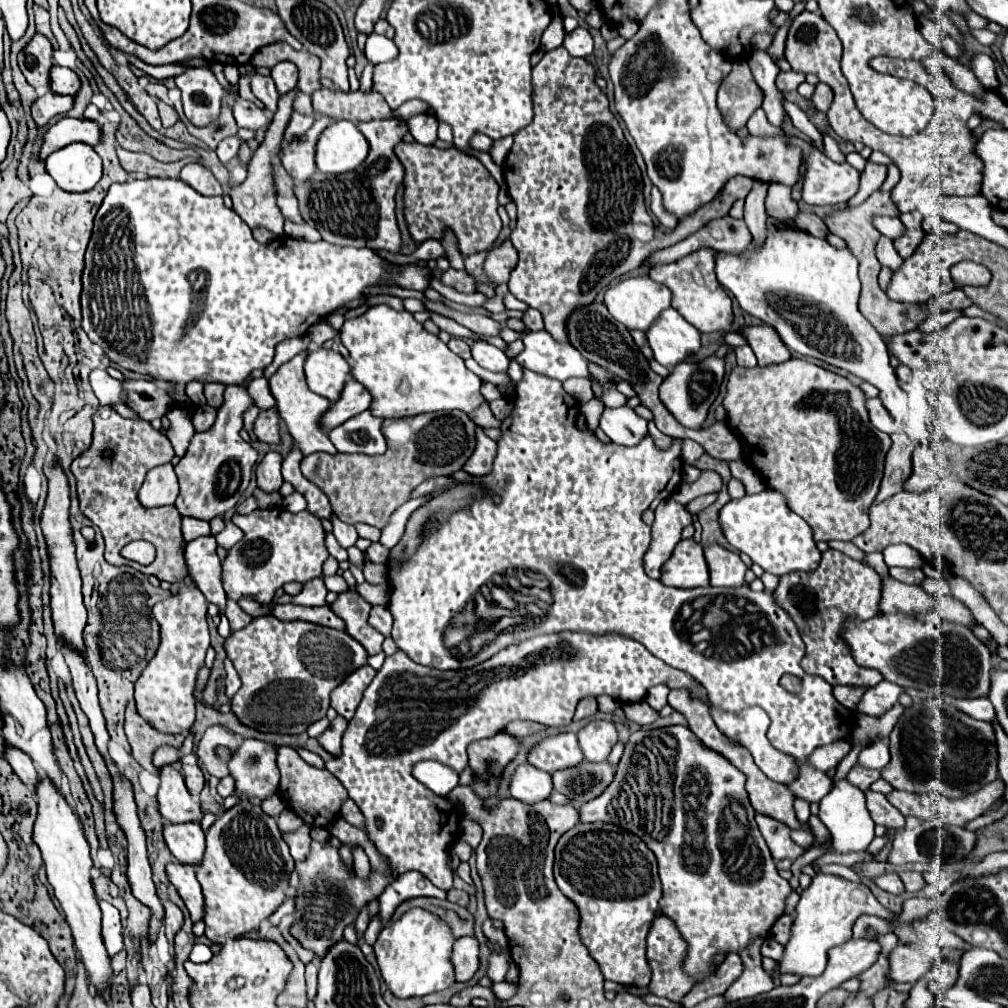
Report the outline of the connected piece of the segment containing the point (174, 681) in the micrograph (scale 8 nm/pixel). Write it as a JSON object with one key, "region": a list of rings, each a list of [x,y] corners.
{"region":[[[179,586],[179,592],[169,600],[157,602],[153,618],[161,624],[161,646],[141,678],[135,684],[135,702],[139,716],[157,732],[163,734],[187,734],[195,722],[197,708],[197,676],[205,664],[205,652],[209,648],[207,630],[207,600],[195,586]]]}

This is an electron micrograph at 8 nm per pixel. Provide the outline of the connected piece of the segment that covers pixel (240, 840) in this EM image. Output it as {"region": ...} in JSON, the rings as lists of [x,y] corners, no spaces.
{"region":[[[243,802],[219,814],[207,830],[205,860],[195,870],[205,896],[205,936],[225,944],[229,938],[259,928],[283,904],[289,888],[287,876],[293,870],[295,862],[277,822],[259,804]]]}

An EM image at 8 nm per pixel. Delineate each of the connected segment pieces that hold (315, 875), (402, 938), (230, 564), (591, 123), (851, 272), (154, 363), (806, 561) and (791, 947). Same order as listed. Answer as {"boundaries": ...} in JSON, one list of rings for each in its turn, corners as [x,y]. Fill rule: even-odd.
{"boundaries":[[[[319,842],[311,844],[311,854],[307,856],[307,860],[297,862],[297,872],[301,876],[297,890],[299,916],[295,918],[291,932],[305,948],[311,948],[319,958],[325,956],[325,948],[329,948],[329,944],[335,944],[343,938],[343,928],[355,922],[361,906],[377,898],[379,892],[383,892],[383,888],[389,884],[389,876],[385,874],[373,872],[367,882],[359,880],[357,876],[349,876],[337,848]]],[[[411,908],[397,922],[381,930],[373,948],[389,990],[399,998],[409,998],[447,990],[455,984],[455,966],[451,962],[453,944],[455,934],[443,918],[425,908]]],[[[271,508],[253,510],[245,516],[233,514],[233,522],[245,536],[229,550],[223,562],[223,588],[229,598],[255,596],[261,604],[267,604],[283,584],[293,580],[307,582],[321,576],[321,566],[329,558],[329,552],[325,548],[321,520],[315,514],[307,510],[293,514],[285,508]]],[[[555,48],[545,52],[541,62],[533,66],[533,108],[535,118],[529,126],[515,134],[513,148],[503,162],[505,182],[509,186],[509,196],[517,204],[517,224],[511,232],[511,242],[519,252],[519,262],[511,272],[509,292],[529,304],[523,322],[529,330],[547,330],[557,342],[571,344],[567,334],[569,316],[595,300],[599,286],[609,286],[613,280],[641,266],[641,262],[655,250],[677,244],[679,240],[695,234],[713,218],[727,216],[735,200],[745,198],[753,180],[747,176],[733,176],[725,188],[723,196],[701,206],[691,218],[685,218],[673,232],[663,234],[651,228],[651,218],[643,202],[643,180],[639,166],[631,154],[631,148],[621,132],[617,118],[609,110],[609,100],[595,84],[595,70],[587,60],[577,60],[565,52],[565,48]],[[643,226],[651,228],[649,238],[639,238]]],[[[785,228],[781,232],[767,232],[767,240],[761,250],[747,248],[741,256],[737,254],[719,254],[717,256],[717,278],[723,288],[727,288],[739,302],[739,306],[759,318],[761,322],[771,324],[777,328],[781,340],[789,346],[789,350],[823,360],[831,366],[843,368],[865,382],[871,382],[881,390],[879,398],[883,400],[885,408],[889,408],[895,420],[903,420],[907,412],[907,394],[899,384],[899,378],[889,362],[887,346],[881,334],[869,324],[869,320],[859,312],[859,276],[857,276],[857,258],[849,250],[837,250],[827,240],[809,236],[807,232]]],[[[145,178],[145,180],[127,180],[123,184],[111,184],[93,224],[91,242],[85,254],[85,270],[83,270],[83,292],[81,292],[81,310],[83,310],[83,330],[85,334],[99,344],[109,358],[121,368],[135,370],[141,374],[149,374],[157,380],[171,380],[177,384],[187,384],[189,380],[201,382],[223,382],[223,384],[241,384],[253,370],[263,370],[273,362],[275,346],[285,338],[305,336],[307,330],[317,324],[329,312],[349,304],[351,300],[363,298],[367,288],[375,288],[381,282],[391,280],[395,286],[411,288],[411,290],[427,290],[431,286],[431,270],[419,264],[395,264],[381,258],[371,248],[347,248],[335,246],[325,240],[307,242],[291,236],[281,236],[269,244],[259,244],[251,228],[243,224],[243,220],[223,204],[221,196],[203,196],[193,190],[183,180],[175,178]]],[[[769,486],[759,494],[745,494],[743,498],[729,500],[719,510],[719,524],[723,536],[737,552],[745,552],[755,564],[775,576],[795,570],[815,570],[821,560],[809,524],[789,508],[785,494]]],[[[817,874],[809,888],[801,892],[801,900],[795,908],[797,920],[791,928],[791,940],[785,946],[785,956],[779,960],[781,974],[795,972],[799,976],[817,976],[825,970],[827,952],[839,944],[845,944],[851,938],[851,928],[855,920],[863,914],[891,916],[885,910],[867,884],[851,882],[837,874]]]]}

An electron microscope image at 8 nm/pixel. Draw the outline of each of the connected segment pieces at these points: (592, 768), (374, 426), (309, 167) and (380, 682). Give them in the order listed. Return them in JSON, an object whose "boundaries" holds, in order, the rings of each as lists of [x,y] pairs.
{"boundaries":[[[[585,762],[581,764],[581,768],[553,772],[553,788],[583,804],[605,790],[609,780],[613,780],[613,772],[615,768],[609,766],[607,762],[601,764]]],[[[367,410],[333,428],[329,438],[339,452],[361,452],[367,456],[377,456],[387,450],[387,440],[381,432],[381,426],[383,418],[377,418],[371,410]]],[[[317,116],[315,124],[297,140],[287,144],[281,150],[281,164],[297,182],[307,182],[317,166],[315,166],[315,146],[321,132],[331,124],[329,116]]],[[[561,632],[549,636],[537,636],[519,644],[513,644],[483,664],[469,670],[437,670],[423,664],[415,664],[405,652],[397,650],[385,658],[383,668],[367,686],[361,704],[353,720],[343,734],[341,756],[325,762],[347,788],[351,800],[357,802],[365,820],[367,836],[375,842],[379,852],[389,860],[395,872],[419,870],[435,886],[449,890],[453,886],[453,874],[447,866],[447,850],[457,836],[457,816],[447,814],[445,798],[429,792],[427,786],[417,782],[413,766],[421,760],[437,760],[461,772],[465,768],[465,746],[473,740],[489,738],[501,732],[513,720],[533,720],[545,726],[561,728],[573,718],[575,706],[585,696],[607,694],[617,702],[639,702],[647,696],[647,690],[657,684],[671,684],[669,688],[687,688],[693,684],[691,676],[675,670],[653,656],[643,644],[631,638],[595,638],[579,632]]]]}

